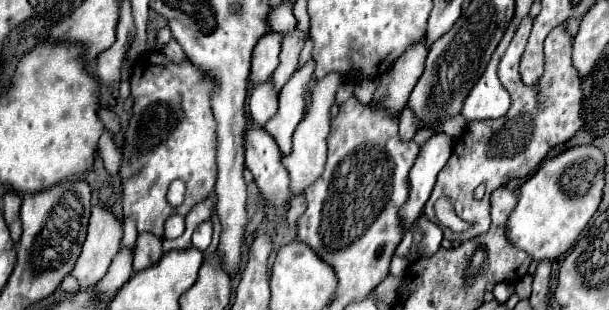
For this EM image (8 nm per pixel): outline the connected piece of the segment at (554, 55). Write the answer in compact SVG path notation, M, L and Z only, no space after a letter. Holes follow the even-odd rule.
M525 17L519 29L515 31L505 55L501 57L501 63L497 69L503 87L511 95L511 109L499 119L481 119L481 121L471 121L467 125L463 139L471 139L475 143L457 143L453 147L451 159L439 171L437 185L425 205L425 215L437 223L433 203L441 195L449 195L453 199L457 215L469 223L469 229L463 233L443 229L445 237L451 241L463 243L479 233L485 233L491 224L491 193L511 179L531 175L553 147L569 141L581 127L583 91L581 91L581 79L575 67L571 65L573 37L565 31L565 27L551 31L551 35L547 37L547 47L545 47L545 73L537 85L525 87L519 75L519 63L525 53L529 31L531 31L531 17ZM479 183L485 183L487 189L485 189L485 197L481 201L475 201L473 191Z

